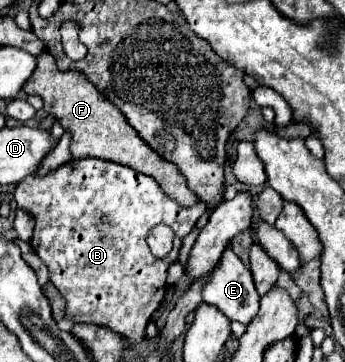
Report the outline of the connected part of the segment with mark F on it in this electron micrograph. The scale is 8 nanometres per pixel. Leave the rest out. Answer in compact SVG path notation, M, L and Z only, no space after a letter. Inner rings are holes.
M42 53L38 55L34 75L24 83L24 91L28 95L40 95L44 99L44 109L52 117L56 117L64 129L70 129L72 159L100 157L106 161L114 161L156 179L162 191L166 191L166 195L176 199L176 203L182 207L192 207L198 201L198 197L188 189L186 179L178 171L178 167L154 153L154 149L150 149L140 139L140 135L126 123L122 111L118 111L118 107L106 101L106 97L90 81L86 81L86 75L82 75L80 71L60 71L56 67L56 59L50 53Z

